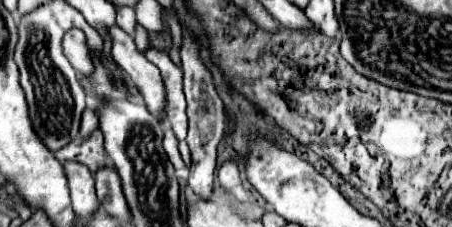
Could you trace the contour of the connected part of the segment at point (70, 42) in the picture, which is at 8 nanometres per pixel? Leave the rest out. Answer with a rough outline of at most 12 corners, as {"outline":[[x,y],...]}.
{"outline":[[81,29],[63,37],[69,63],[79,75],[95,73]]}

